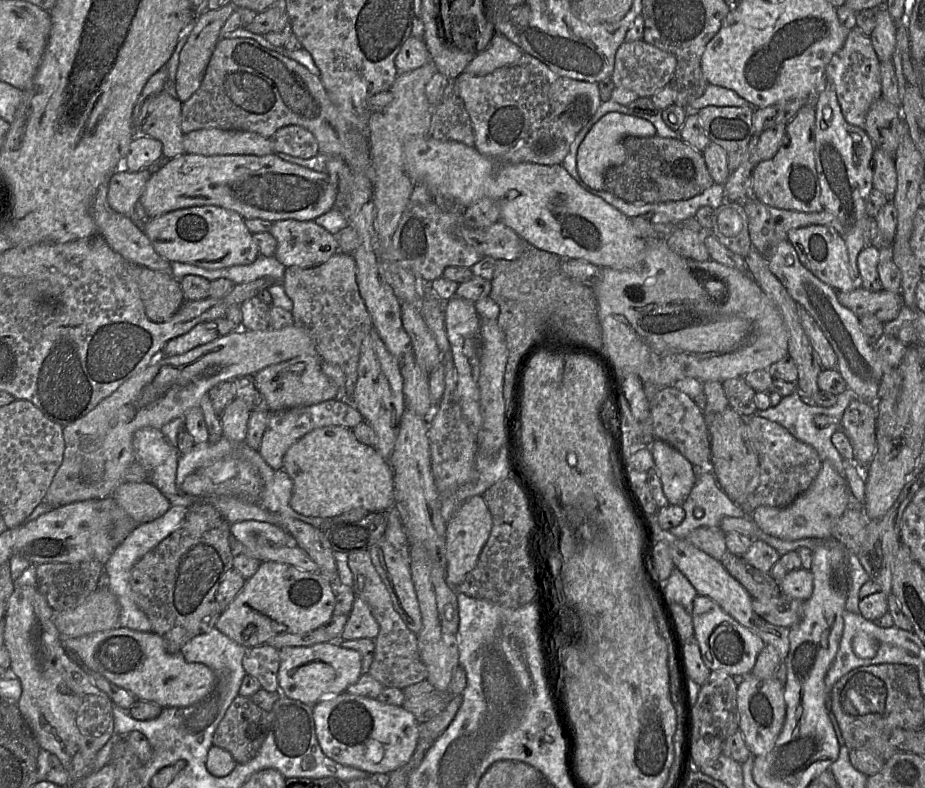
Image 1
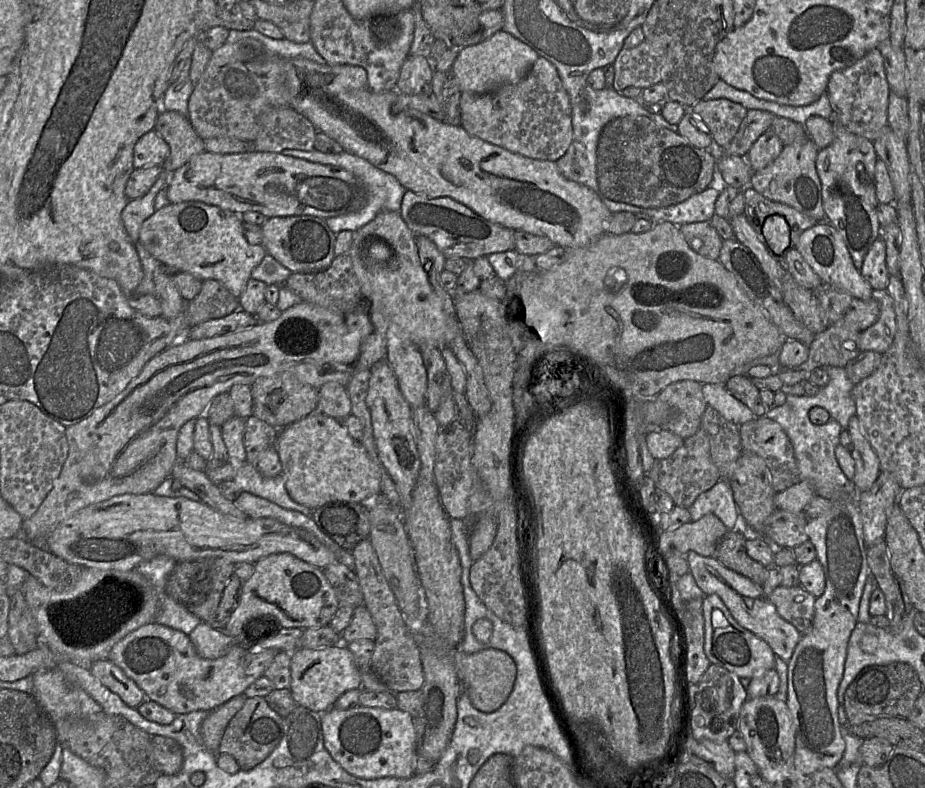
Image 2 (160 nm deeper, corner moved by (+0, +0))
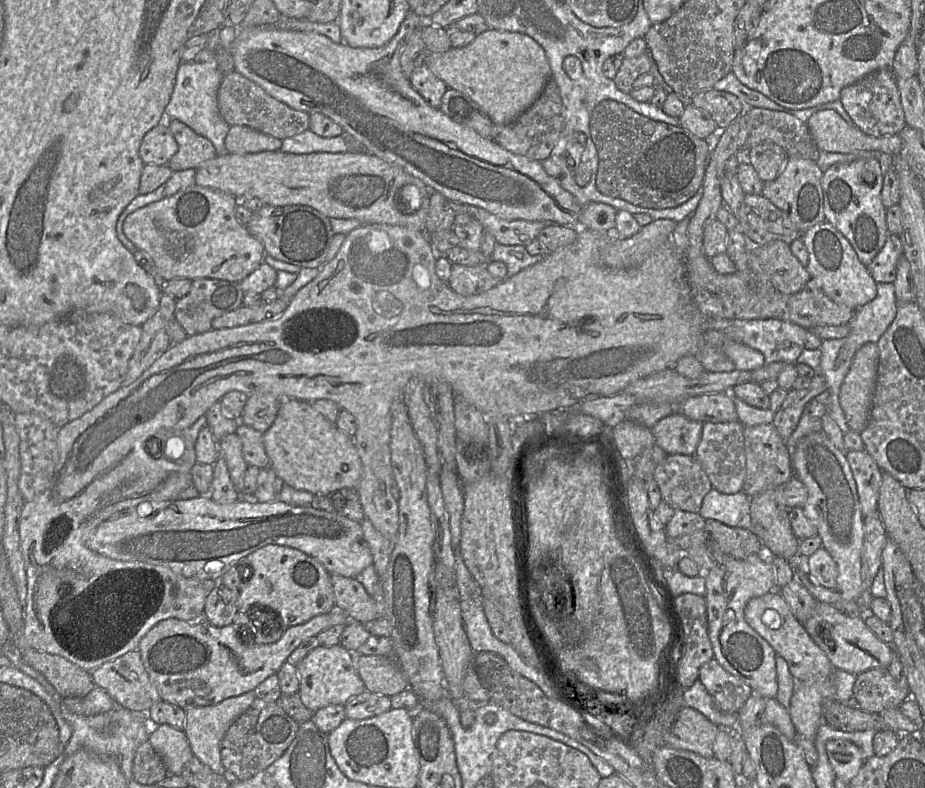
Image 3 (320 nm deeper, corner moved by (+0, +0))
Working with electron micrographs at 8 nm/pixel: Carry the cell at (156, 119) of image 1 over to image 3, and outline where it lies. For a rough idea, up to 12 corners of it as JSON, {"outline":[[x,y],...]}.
{"outline":[[180,120],[167,123],[178,143],[172,171],[197,169],[217,156],[210,140]]}

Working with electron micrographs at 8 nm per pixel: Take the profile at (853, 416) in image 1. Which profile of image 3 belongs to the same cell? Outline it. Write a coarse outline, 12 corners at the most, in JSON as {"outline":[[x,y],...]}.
{"outline":[[865,449],[845,456],[862,515],[878,511],[883,471]]}

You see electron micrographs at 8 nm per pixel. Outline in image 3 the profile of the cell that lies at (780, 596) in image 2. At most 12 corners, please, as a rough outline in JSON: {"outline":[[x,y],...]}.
{"outline":[[817,602],[803,623],[835,669],[888,669],[892,645]]}

